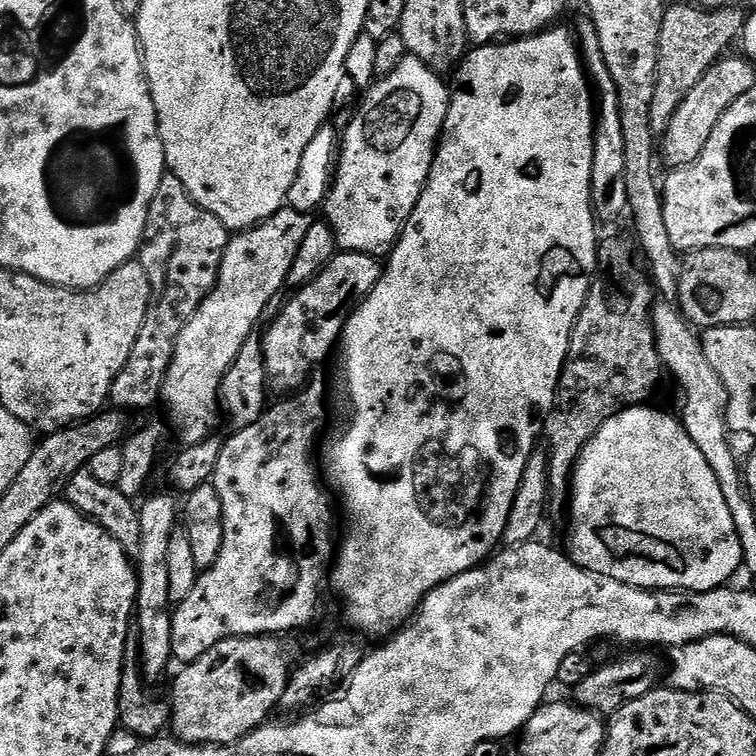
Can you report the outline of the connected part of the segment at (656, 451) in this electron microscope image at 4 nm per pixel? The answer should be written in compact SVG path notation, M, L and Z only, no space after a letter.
M637 406L622 410L614 418L610 418L590 438L590 442L580 452L580 459L572 474L570 485L570 501L572 500L572 537L568 540L567 555L578 566L591 572L606 574L618 582L626 582L632 588L649 590L691 590L694 592L709 592L715 588L725 587L728 580L744 564L744 555L740 539L734 526L734 518L730 518L730 509L726 506L726 498L722 498L722 486L718 486L718 478L714 478L714 470L710 470L710 462L702 458L702 450L694 446L690 434L679 419L676 420L668 412L652 406Z

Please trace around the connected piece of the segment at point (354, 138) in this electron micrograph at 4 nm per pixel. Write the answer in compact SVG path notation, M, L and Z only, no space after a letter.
M408 56L375 81L377 84L365 94L356 117L349 122L344 134L342 132L338 163L322 212L328 215L325 216L326 223L334 230L336 243L343 251L376 254L379 248L391 249L400 239L400 231L428 181L436 157L436 146L446 122L450 88L445 81L444 84L440 81L440 76L441 73L426 62L416 56Z

